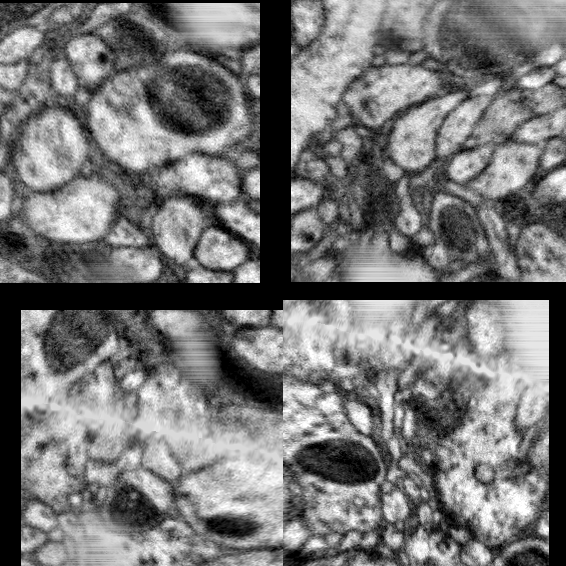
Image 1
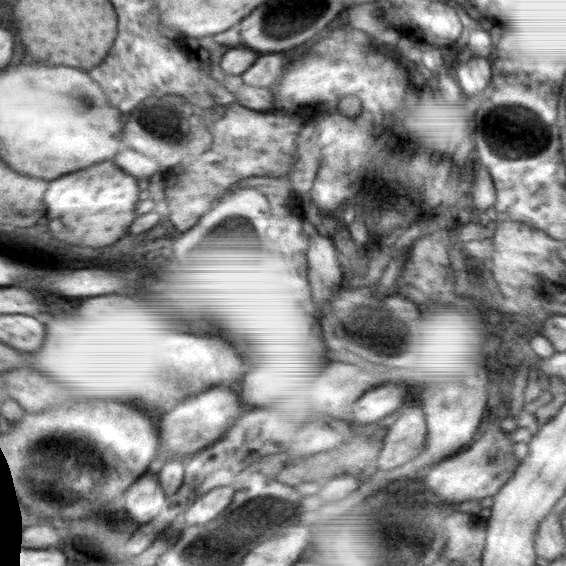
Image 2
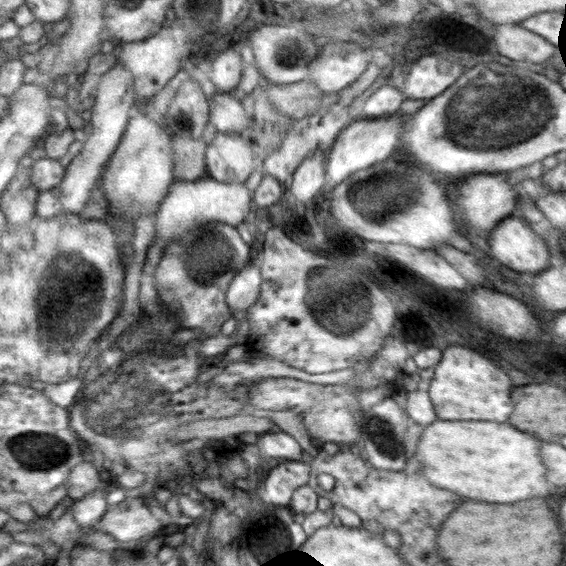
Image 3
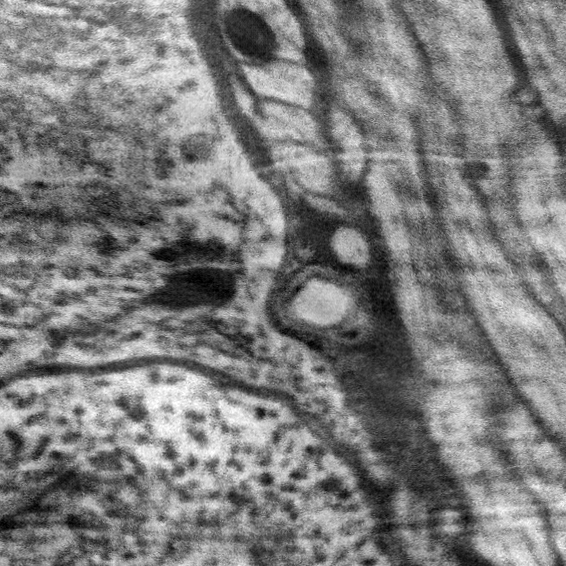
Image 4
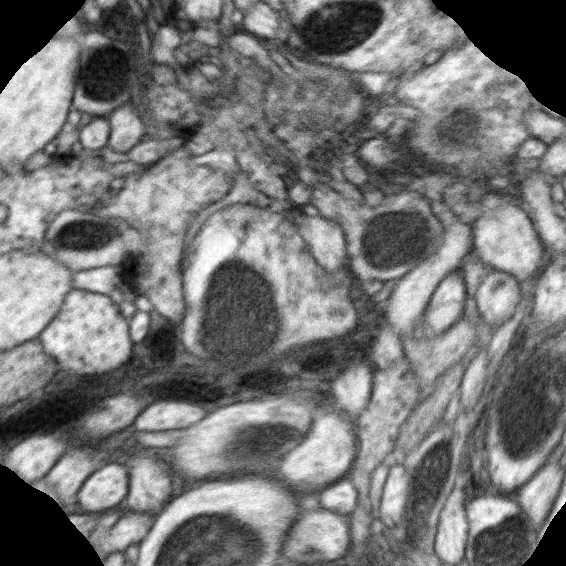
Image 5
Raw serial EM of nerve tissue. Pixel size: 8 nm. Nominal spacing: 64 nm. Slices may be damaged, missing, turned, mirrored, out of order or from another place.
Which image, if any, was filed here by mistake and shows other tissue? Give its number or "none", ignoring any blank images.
4

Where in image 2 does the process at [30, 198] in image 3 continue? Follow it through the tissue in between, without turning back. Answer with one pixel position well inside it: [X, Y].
[558, 328]

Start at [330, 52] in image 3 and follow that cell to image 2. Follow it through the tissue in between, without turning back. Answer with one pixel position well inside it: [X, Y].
[207, 506]

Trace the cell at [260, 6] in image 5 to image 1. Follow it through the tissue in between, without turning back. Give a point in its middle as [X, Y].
[398, 505]

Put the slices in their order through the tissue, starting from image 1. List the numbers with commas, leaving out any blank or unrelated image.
1, 2, 5, 3

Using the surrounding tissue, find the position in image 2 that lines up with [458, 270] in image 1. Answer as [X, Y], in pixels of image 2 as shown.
[373, 297]

